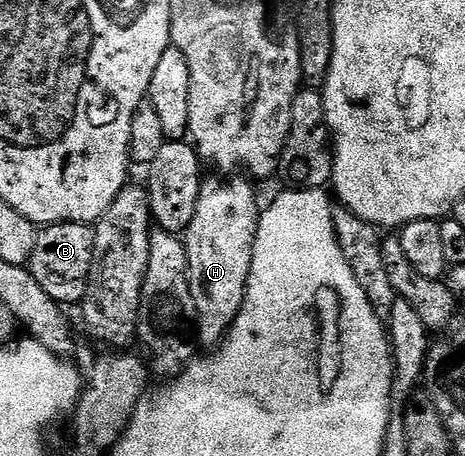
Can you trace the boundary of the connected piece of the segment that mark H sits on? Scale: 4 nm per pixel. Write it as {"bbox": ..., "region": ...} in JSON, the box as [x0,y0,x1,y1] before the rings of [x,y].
{"bbox":[184,175,260,347],"region":[[[242,175],[231,176],[227,181],[230,182],[225,185],[222,181],[203,180],[196,203],[196,215],[192,215],[192,223],[184,234],[188,279],[196,314],[196,337],[199,342],[202,340],[204,344],[210,345],[206,347],[217,347],[222,344],[231,323],[242,310],[242,303],[246,298],[246,284],[252,267],[254,240],[258,234],[260,204],[258,205],[258,197],[254,194],[253,187],[249,185],[251,182]]]}

